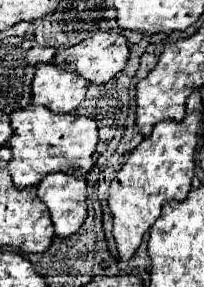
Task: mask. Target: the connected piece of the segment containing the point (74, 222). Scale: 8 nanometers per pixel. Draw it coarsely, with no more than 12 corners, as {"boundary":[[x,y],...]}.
{"boundary":[[50,172],[38,184],[56,236],[86,220],[86,178]]}

